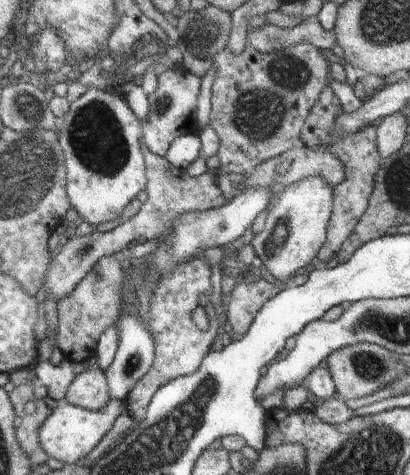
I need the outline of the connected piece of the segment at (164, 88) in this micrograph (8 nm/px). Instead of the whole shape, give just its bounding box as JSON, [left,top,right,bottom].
[141,67,200,157]

